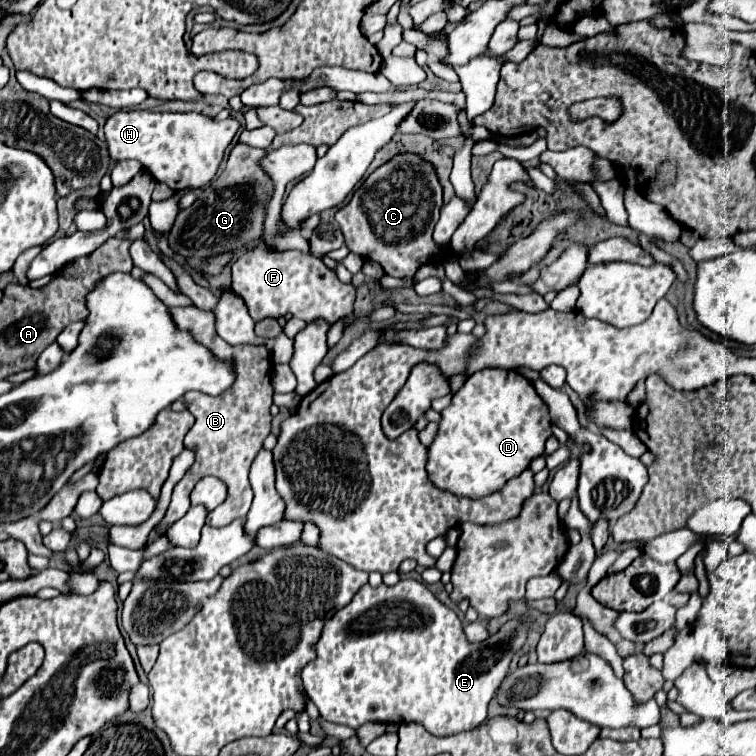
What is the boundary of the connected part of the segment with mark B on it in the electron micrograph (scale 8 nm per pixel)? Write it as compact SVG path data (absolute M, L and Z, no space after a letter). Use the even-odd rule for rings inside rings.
M195 306L171 308L169 312L171 312L171 318L177 322L177 328L189 330L195 336L195 342L203 344L217 360L233 362L235 384L227 392L221 392L219 396L207 396L201 392L187 392L183 396L187 410L195 416L195 424L187 432L183 444L187 450L193 450L195 462L173 490L167 514L155 528L159 532L159 536L163 536L167 532L167 528L187 512L189 494L191 494L193 486L205 476L217 476L221 482L227 484L227 498L223 504L208 514L207 525L225 526L225 524L233 522L235 518L247 516L247 512L251 508L251 500L253 500L253 490L251 490L247 472L249 472L253 458L261 450L263 440L271 432L269 406L271 406L271 396L273 396L271 360L269 360L269 352L265 350L265 346L247 346L247 344L231 346L231 344L227 344L225 340L221 340L215 334L213 314L199 310Z

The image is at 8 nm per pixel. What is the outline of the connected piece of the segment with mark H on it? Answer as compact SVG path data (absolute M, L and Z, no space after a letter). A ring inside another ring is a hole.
M135 110L135 112L117 112L105 124L105 136L109 144L109 156L119 160L137 160L143 164L143 170L151 174L157 182L165 182L171 190L197 190L211 182L215 176L219 162L223 160L223 152L233 140L235 132L239 130L241 122L235 118L215 120L199 112L185 112L185 114L171 114L171 112L149 112L149 110Z

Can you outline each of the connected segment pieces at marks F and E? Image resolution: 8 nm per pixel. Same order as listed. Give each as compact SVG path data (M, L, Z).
M267 246L245 252L233 262L231 290L243 298L249 316L255 322L263 318L279 320L291 314L305 322L327 320L329 324L335 324L353 312L356 298L355 287L342 283L335 271L325 266L319 258L299 250L279 252Z
M401 580L395 586L371 588L365 584L357 596L327 620L321 640L317 642L317 658L309 662L301 674L303 688L319 714L333 724L359 728L367 722L401 724L417 722L433 736L451 736L477 728L487 718L487 704L497 686L509 672L509 662L527 636L527 620L511 620L485 642L471 644L465 638L463 624L453 610L443 606L423 582Z

